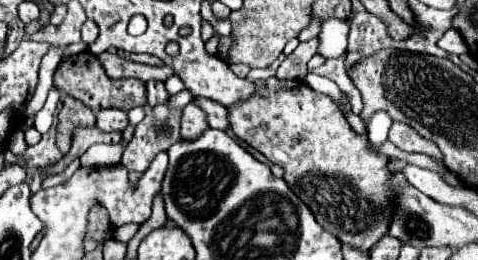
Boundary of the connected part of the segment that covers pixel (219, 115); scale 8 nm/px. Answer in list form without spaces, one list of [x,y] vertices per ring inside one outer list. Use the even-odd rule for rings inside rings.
[[[193,98],[193,104],[197,104],[205,112],[211,128],[219,128],[219,130],[229,128],[225,106],[219,106],[219,102],[211,102],[211,98]]]

